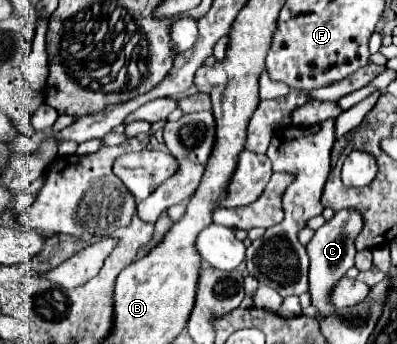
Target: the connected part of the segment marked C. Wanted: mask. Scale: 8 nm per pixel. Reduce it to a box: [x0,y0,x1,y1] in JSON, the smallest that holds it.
[306,210,362,316]

